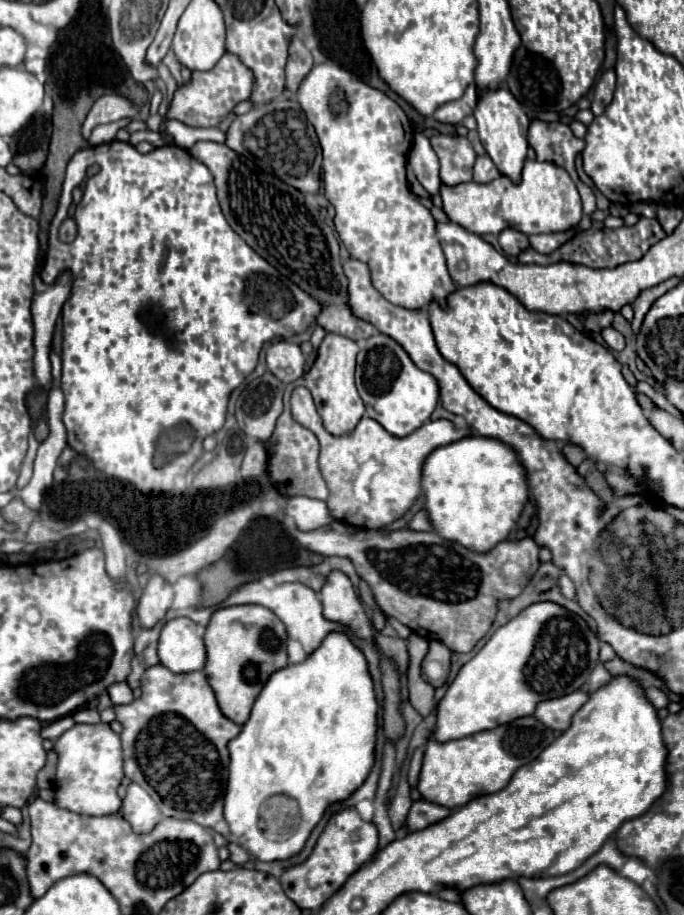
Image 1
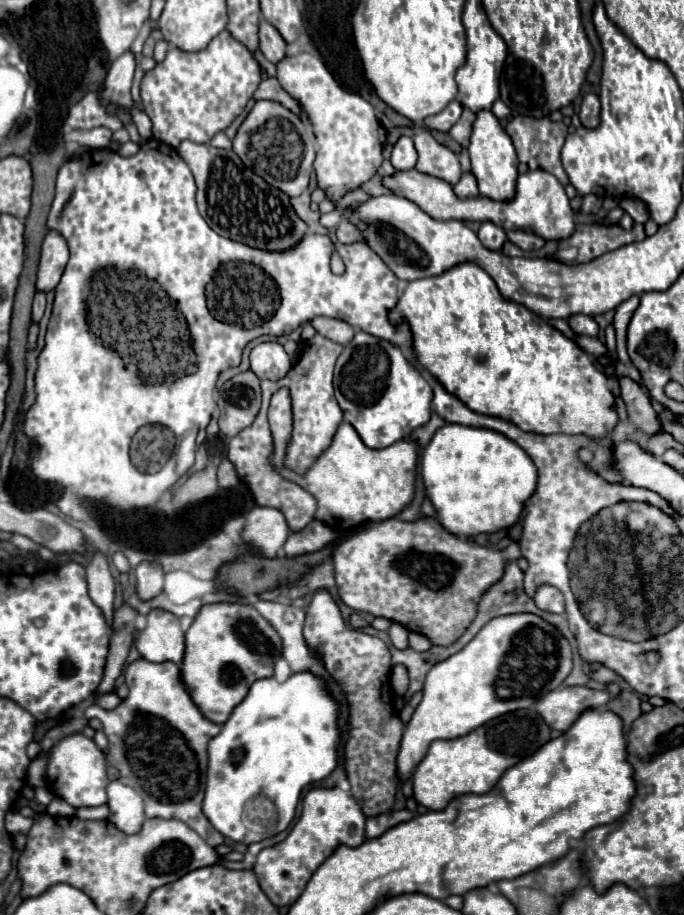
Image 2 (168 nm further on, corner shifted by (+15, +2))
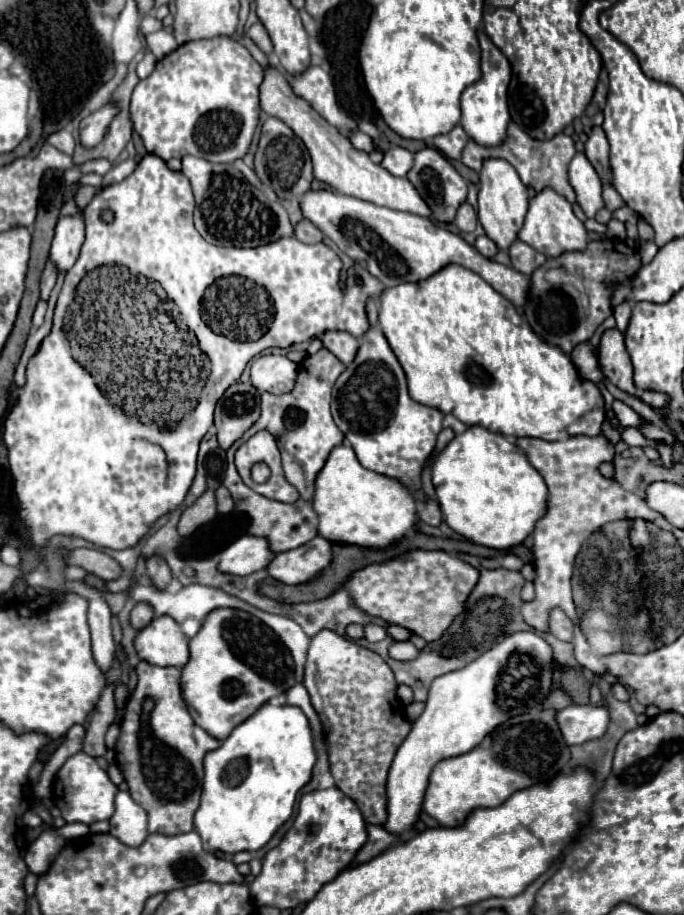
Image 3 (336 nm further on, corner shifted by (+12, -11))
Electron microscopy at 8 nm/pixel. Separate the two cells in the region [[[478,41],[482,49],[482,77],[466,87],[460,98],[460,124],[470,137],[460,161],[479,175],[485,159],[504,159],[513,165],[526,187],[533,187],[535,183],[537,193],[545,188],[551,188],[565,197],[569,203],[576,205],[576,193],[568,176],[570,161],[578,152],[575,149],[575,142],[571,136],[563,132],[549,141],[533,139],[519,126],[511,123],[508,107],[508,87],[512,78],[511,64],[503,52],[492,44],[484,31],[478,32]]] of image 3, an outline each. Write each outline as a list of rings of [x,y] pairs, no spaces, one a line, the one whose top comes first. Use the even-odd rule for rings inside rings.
[[[484,31],[478,32],[481,53],[481,79],[464,89],[460,98],[460,124],[470,140],[481,147],[499,147],[503,144],[512,122],[508,107],[508,87],[511,82],[512,67],[500,49],[492,44]]]
[[[511,123],[505,141],[499,147],[481,147],[475,141],[469,140],[463,150],[460,161],[479,175],[485,159],[504,159],[504,161],[513,165],[515,172],[519,174],[522,183],[526,187],[533,187],[533,183],[535,183],[535,192],[537,193],[545,188],[551,188],[565,197],[569,203],[576,205],[576,193],[568,176],[570,161],[573,160],[573,157],[578,152],[575,148],[575,142],[572,137],[563,132],[558,133],[549,141],[541,141],[531,138],[519,126]]]

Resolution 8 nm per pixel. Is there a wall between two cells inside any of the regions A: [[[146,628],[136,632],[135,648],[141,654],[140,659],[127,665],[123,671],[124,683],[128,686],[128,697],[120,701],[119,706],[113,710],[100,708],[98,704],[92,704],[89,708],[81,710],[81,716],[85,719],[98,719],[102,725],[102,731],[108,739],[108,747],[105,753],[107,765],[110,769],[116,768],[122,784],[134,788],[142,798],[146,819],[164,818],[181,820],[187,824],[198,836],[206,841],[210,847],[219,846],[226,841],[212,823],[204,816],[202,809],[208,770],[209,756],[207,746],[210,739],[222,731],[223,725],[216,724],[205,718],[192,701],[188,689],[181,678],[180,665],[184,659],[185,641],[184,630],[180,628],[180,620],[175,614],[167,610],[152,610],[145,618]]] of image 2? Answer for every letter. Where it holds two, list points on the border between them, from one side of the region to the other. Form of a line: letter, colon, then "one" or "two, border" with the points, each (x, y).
A: two, border (140, 657), (156, 663), (171, 661), (179, 665)

